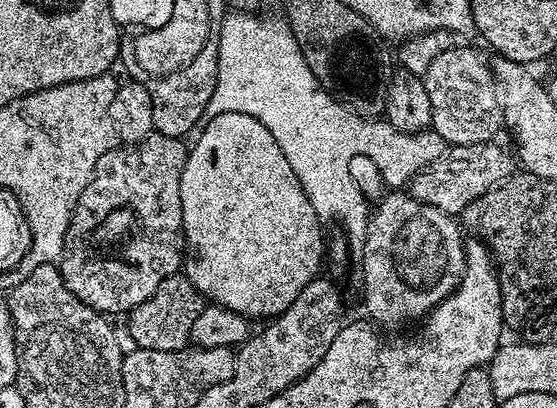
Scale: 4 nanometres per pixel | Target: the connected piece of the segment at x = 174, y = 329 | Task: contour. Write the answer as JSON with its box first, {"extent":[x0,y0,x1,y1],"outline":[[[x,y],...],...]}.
{"extent":[126,273,206,351],"outline":[[[177,273],[166,277],[166,281],[162,281],[162,285],[158,285],[154,294],[146,297],[146,301],[142,301],[142,305],[127,312],[126,326],[130,337],[134,337],[137,347],[154,349],[155,351],[183,351],[191,344],[190,329],[194,329],[194,321],[197,320],[198,313],[202,313],[205,305],[206,300],[203,295],[198,293],[198,289],[194,289],[194,285],[183,273]]]}

